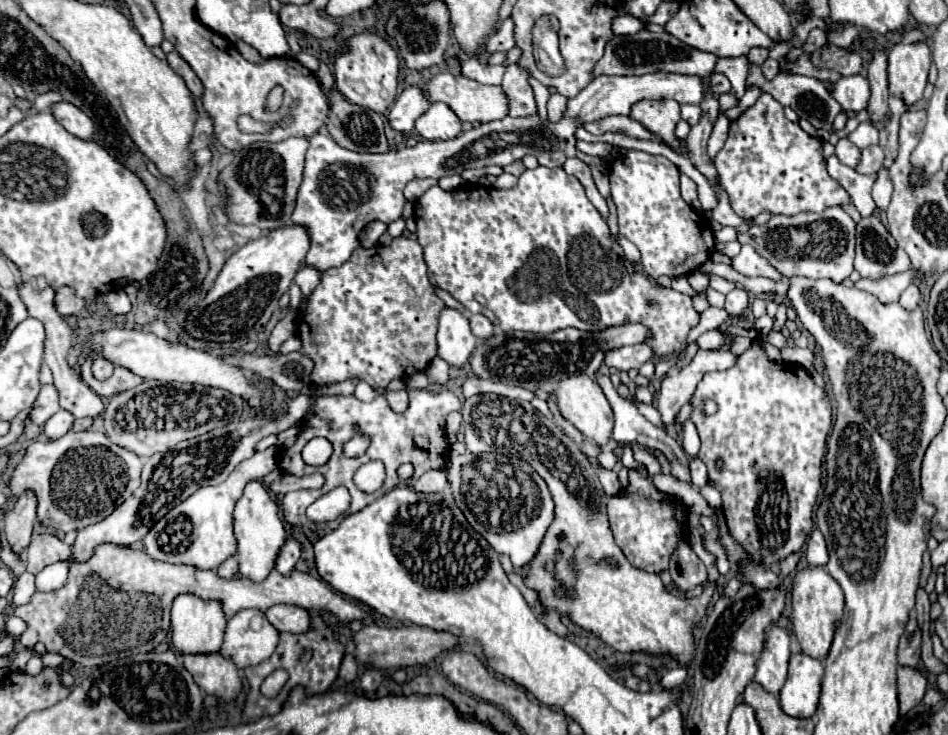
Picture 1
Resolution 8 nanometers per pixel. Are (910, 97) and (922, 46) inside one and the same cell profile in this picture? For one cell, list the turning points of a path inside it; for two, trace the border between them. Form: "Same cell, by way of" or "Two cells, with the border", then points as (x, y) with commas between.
Same cell, by way of (908, 92)

